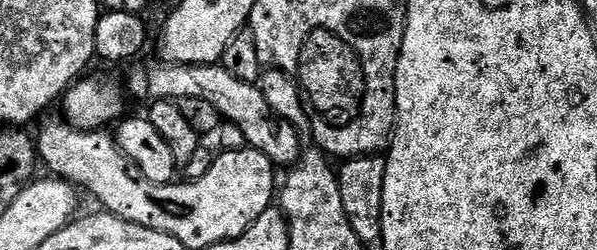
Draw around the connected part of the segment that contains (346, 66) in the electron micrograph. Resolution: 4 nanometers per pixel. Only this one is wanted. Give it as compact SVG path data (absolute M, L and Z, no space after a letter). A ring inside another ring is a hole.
M314 29L307 36L307 42L301 47L297 80L310 108L314 112L316 109L319 112L316 114L322 120L351 129L368 118L365 93L369 91L369 83L363 70L363 61L354 47L335 33L327 29Z

